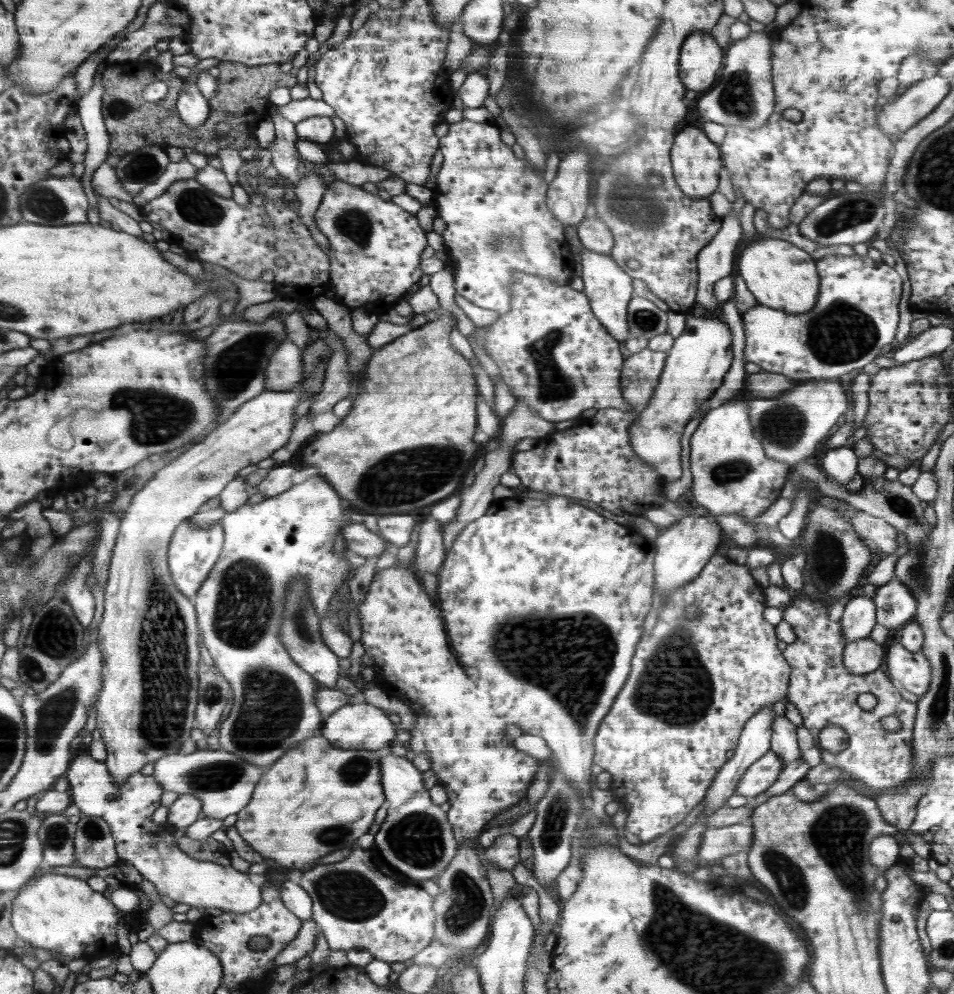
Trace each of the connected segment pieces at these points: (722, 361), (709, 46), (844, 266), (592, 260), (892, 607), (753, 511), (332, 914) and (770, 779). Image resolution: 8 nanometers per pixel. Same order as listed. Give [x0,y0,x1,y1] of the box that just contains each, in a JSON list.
[[630,315,734,482],[681,33,722,90],[741,253,902,382],[580,249,633,342],[872,578,916,630],[690,397,790,521],[295,845,437,963],[735,750,782,798]]

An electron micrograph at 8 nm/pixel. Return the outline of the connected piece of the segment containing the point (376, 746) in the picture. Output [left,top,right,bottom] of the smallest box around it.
[320,703,396,751]

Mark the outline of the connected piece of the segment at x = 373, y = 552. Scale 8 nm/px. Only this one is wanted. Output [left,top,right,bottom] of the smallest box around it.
[341,523,388,557]

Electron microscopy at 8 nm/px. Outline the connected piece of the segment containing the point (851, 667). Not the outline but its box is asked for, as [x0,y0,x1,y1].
[844,637,886,675]

